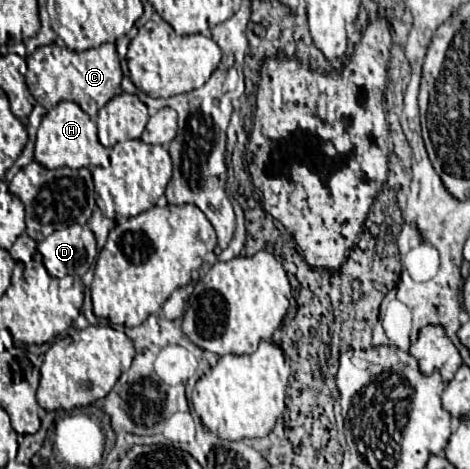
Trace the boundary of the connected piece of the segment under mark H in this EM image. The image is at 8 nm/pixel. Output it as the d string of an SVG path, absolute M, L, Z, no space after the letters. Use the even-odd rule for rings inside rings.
M59 102L51 108L37 130L35 140L35 160L41 162L45 168L97 168L109 166L109 150L101 146L97 138L97 124L91 120L75 102Z

